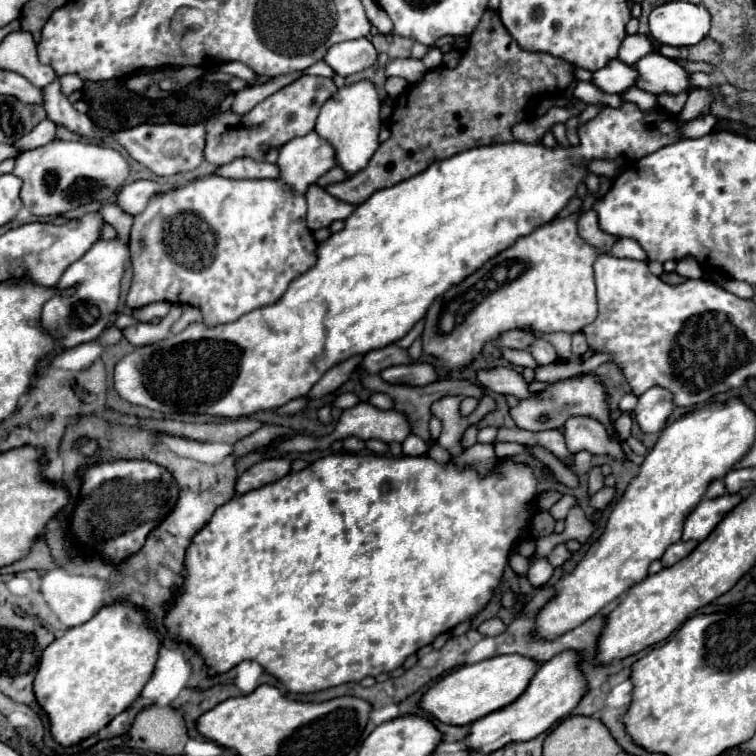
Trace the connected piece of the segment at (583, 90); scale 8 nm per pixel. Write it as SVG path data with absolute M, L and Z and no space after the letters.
M580 81L576 87L574 87L574 97L582 99L584 103L588 105L594 105L594 103L600 103L600 105L606 105L610 103L612 107L620 107L624 101L622 97L618 95L610 95L598 87L594 87L591 82Z

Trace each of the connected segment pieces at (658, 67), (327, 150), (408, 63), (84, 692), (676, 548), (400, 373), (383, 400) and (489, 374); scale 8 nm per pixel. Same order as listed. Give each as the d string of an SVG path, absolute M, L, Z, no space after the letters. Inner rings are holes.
M648 53L636 63L630 65L634 71L638 71L636 87L648 93L680 93L680 91L690 91L688 83L688 73L674 61L668 59L660 53Z
M316 131L304 137L290 139L280 155L280 181L288 183L296 193L306 193L308 185L316 183L318 177L328 173L336 165L336 153L330 141L322 139Z
M394 59L386 67L386 75L392 77L404 77L410 85L416 85L426 73L426 67L420 59Z
M126 601L104 605L90 621L50 643L42 653L34 691L50 717L52 737L60 745L74 745L108 725L140 695L152 677L158 651L156 629L146 623L140 607Z
M678 541L678 543L670 545L670 547L666 549L664 557L662 557L662 565L664 565L664 567L670 567L670 565L678 563L678 561L680 561L684 555L688 555L696 545L698 545L696 541Z
M410 363L410 365L388 367L380 373L380 377L392 385L414 385L414 387L424 387L440 379L436 369L430 363Z
M372 393L372 395L370 395L370 399L368 399L368 403L370 403L370 405L374 405L374 407L378 407L378 409L384 409L384 411L394 407L392 397L390 397L390 395L386 395L386 393Z
M494 367L494 369L480 369L476 371L476 383L494 391L494 393L510 393L518 399L526 399L532 395L528 391L528 383L522 379L520 373L508 369L508 367Z

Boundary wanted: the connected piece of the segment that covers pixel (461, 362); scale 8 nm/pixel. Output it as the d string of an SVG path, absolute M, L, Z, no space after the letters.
M584 195L582 207L576 213L554 219L534 229L530 235L520 237L512 247L508 247L494 259L486 261L476 273L472 273L462 283L454 285L442 297L438 297L426 315L426 327L422 333L424 351L432 357L442 359L444 369L456 371L468 365L476 355L480 355L482 345L486 341L496 339L500 333L508 329L520 329L524 325L532 325L534 329L544 333L552 333L552 331L578 333L586 325L590 325L598 317L596 285L594 285L594 269L592 269L598 251L578 235L578 219L582 213L592 209L592 203L594 203L594 195Z

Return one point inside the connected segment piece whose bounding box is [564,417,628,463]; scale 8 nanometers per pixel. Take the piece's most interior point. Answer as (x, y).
(583, 433)

